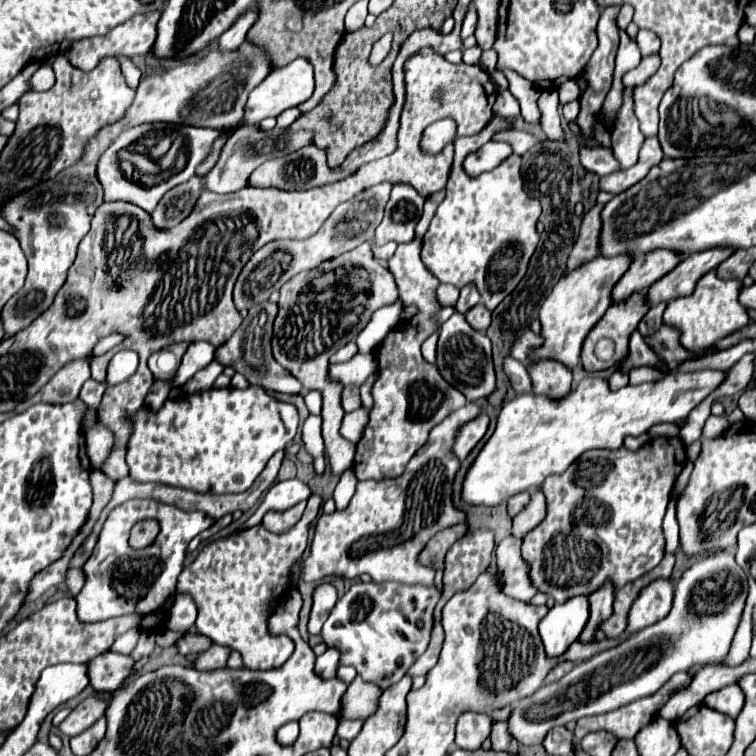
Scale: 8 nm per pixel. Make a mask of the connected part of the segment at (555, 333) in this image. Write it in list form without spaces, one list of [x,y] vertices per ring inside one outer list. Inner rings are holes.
[[[620,254],[614,258],[598,256],[590,262],[584,262],[554,286],[550,296],[544,300],[540,308],[540,324],[544,346],[530,354],[530,360],[538,358],[554,358],[574,368],[580,362],[580,348],[590,328],[604,316],[608,306],[612,304],[612,288],[624,276],[624,272],[634,262],[632,254]]]

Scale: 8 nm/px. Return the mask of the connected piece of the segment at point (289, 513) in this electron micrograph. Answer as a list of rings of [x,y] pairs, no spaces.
[[[296,504],[294,508],[286,510],[286,512],[274,512],[270,511],[265,514],[261,525],[274,532],[274,534],[280,534],[280,532],[286,532],[294,526],[294,522],[298,522],[302,517],[302,514],[306,508],[306,504]]]

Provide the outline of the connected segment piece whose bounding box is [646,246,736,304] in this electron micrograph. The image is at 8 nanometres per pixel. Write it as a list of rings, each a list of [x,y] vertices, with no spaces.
[[[720,246],[720,248],[710,248],[710,250],[702,250],[686,256],[672,272],[668,272],[648,290],[646,294],[648,302],[660,304],[660,302],[670,302],[674,298],[692,294],[698,278],[718,268],[728,256],[734,254],[734,250],[736,248]]]

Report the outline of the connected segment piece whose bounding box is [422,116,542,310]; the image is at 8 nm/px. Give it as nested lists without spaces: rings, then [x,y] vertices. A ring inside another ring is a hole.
[[[494,116],[488,126],[476,135],[469,137],[456,136],[456,122],[446,118],[446,120],[438,120],[434,124],[430,124],[422,136],[422,148],[430,154],[436,154],[440,152],[444,146],[448,143],[453,143],[455,148],[454,164],[452,164],[452,172],[450,172],[450,180],[448,180],[448,186],[446,186],[446,198],[442,200],[442,204],[438,206],[432,222],[430,222],[430,228],[428,232],[424,234],[424,244],[422,244],[422,262],[424,266],[442,282],[442,284],[452,284],[456,288],[464,288],[466,284],[474,284],[480,292],[480,298],[482,298],[482,304],[488,308],[488,310],[494,310],[516,286],[518,282],[524,278],[526,274],[526,268],[528,268],[528,262],[530,262],[530,256],[534,254],[536,246],[538,246],[538,232],[536,232],[536,222],[538,222],[538,216],[542,212],[540,208],[540,202],[532,196],[528,196],[524,192],[524,184],[522,184],[522,176],[520,176],[520,158],[508,158],[504,164],[500,164],[498,168],[494,168],[492,172],[484,172],[484,174],[478,174],[478,176],[468,176],[464,172],[462,163],[465,157],[478,148],[481,148],[485,143],[491,140],[492,135],[500,130],[508,130],[508,128],[514,128],[512,122],[508,122],[506,118],[500,118],[500,116]],[[518,242],[520,244],[520,258],[516,258],[516,276],[514,274],[504,274],[504,284],[500,290],[490,290],[490,284],[488,284],[488,268],[490,268],[490,262],[494,260],[494,256],[498,252],[502,252],[504,244],[514,244]]]

